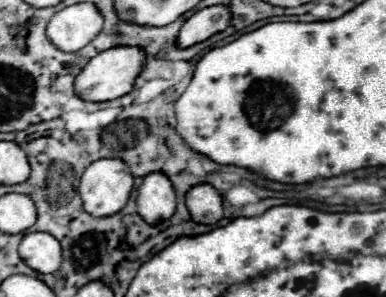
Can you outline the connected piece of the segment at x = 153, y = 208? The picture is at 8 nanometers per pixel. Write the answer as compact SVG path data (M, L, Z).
M152 172L150 176L146 176L142 186L138 188L136 206L138 214L148 224L168 220L176 210L176 192L170 178L162 172Z

